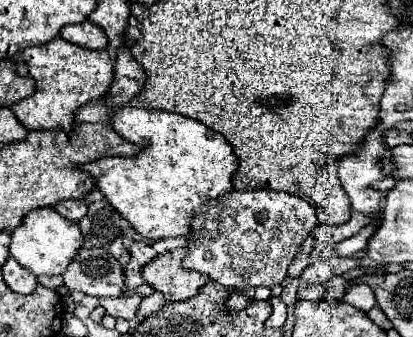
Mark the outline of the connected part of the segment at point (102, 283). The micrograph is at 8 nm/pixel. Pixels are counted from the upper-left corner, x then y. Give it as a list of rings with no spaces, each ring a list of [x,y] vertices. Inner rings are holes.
[[[81,249],[63,275],[69,291],[83,291],[93,297],[121,297],[125,291],[125,271],[107,249]]]

